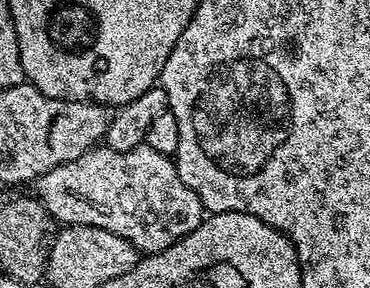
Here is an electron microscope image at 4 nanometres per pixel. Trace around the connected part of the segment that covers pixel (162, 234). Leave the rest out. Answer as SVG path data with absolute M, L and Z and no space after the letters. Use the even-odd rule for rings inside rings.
M97 145L82 157L41 175L35 180L35 187L35 198L57 224L106 229L130 241L130 245L134 245L141 253L165 251L167 247L198 229L198 225L206 218L202 201L185 185L182 177L178 177L175 162L169 156L158 153L146 145L125 152L115 151L107 145Z

